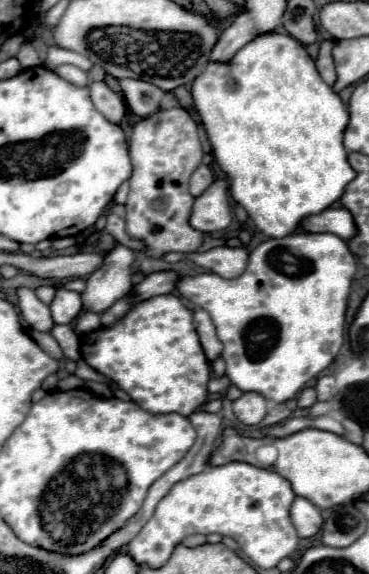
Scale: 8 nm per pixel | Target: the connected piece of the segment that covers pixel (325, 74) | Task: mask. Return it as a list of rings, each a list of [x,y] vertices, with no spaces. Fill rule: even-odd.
[[[323,41],[321,51],[319,51],[319,57],[317,57],[317,61],[315,61],[319,75],[323,77],[323,81],[325,81],[327,85],[333,85],[333,83],[337,81],[337,73],[335,73],[333,59],[331,59],[331,47],[333,47],[331,41]]]

